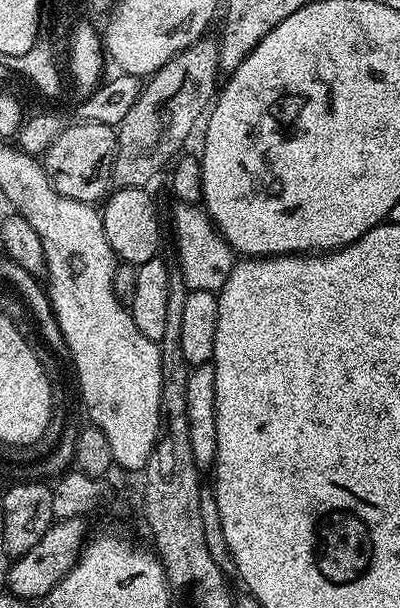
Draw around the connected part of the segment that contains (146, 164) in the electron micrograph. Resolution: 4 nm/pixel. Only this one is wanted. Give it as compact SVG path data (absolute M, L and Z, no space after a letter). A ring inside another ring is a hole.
M201 37L180 51L141 88L138 100L116 129L116 153L110 178L113 188L147 188L148 182L181 154L182 143L193 131L202 111L209 108L218 87L219 42L208 38Z

